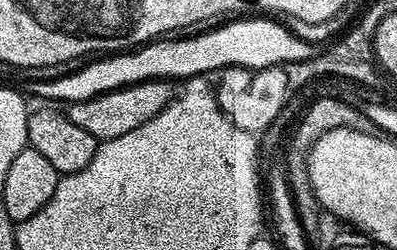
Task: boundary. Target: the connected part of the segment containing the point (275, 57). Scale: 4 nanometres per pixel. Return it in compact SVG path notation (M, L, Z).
M234 19L218 29L200 33L196 37L165 37L147 42L131 51L122 51L106 55L74 73L62 75L54 80L32 81L25 92L42 99L56 99L58 103L71 101L87 101L108 90L119 89L125 85L134 85L146 80L189 79L220 71L228 66L244 66L247 69L263 69L266 66L281 65L288 62L300 62L315 57L317 46L297 37L279 20L264 19Z

